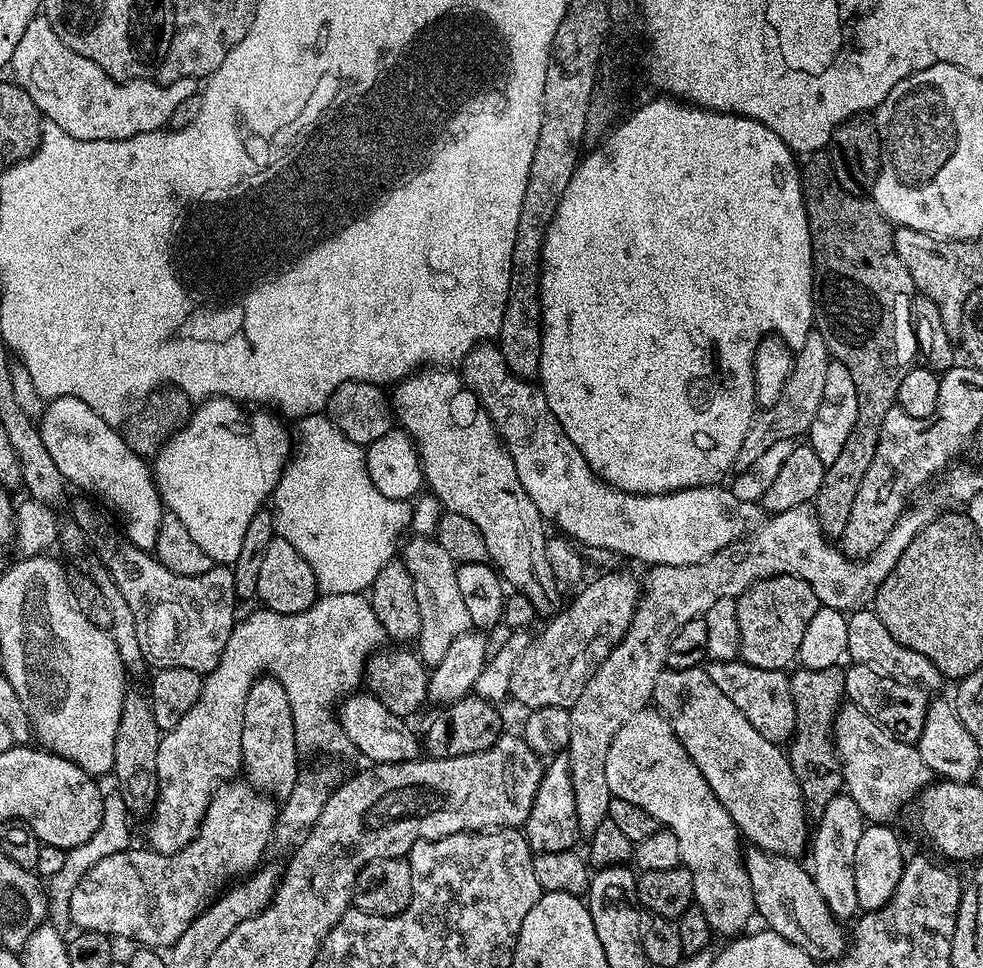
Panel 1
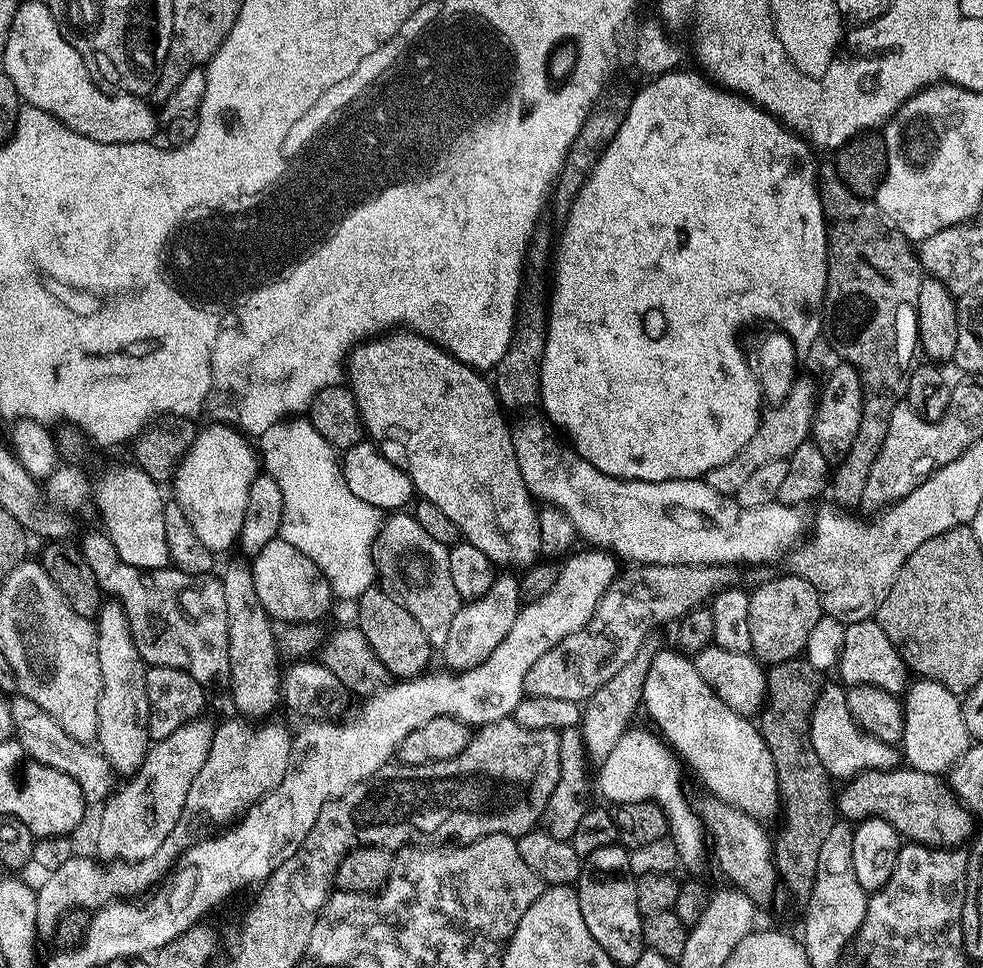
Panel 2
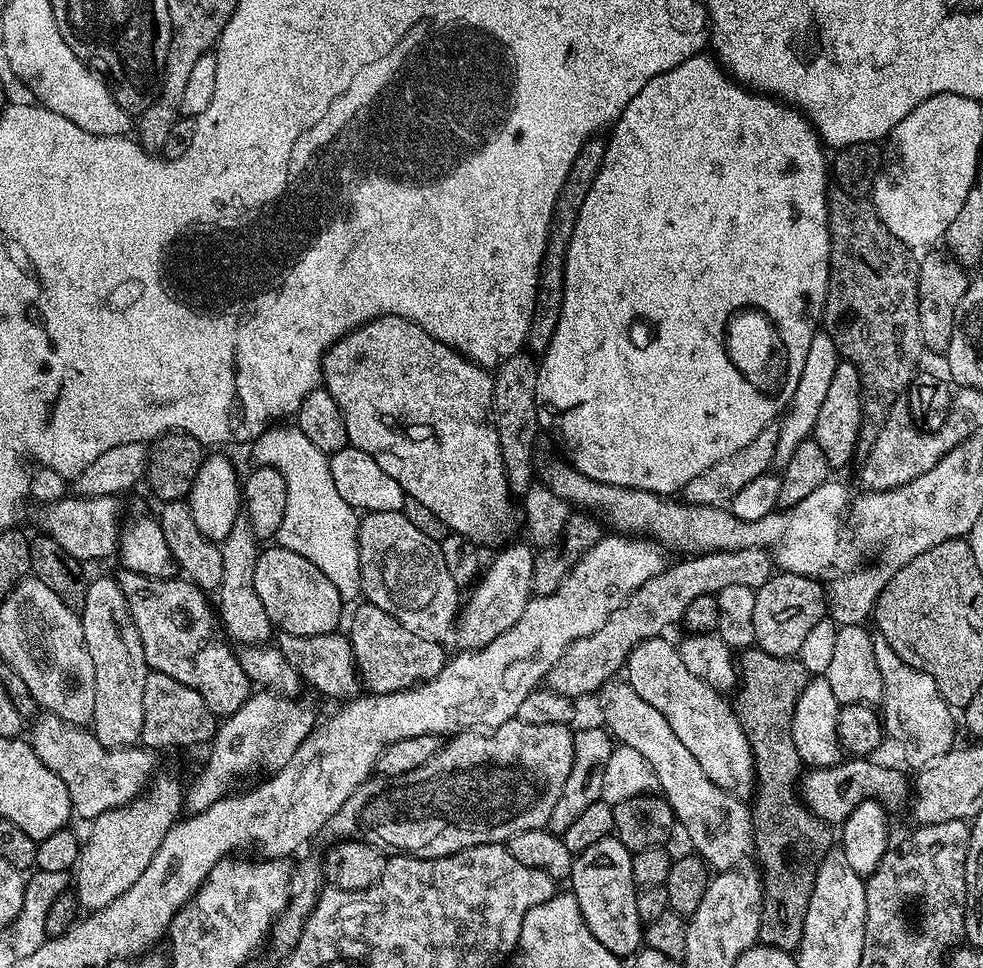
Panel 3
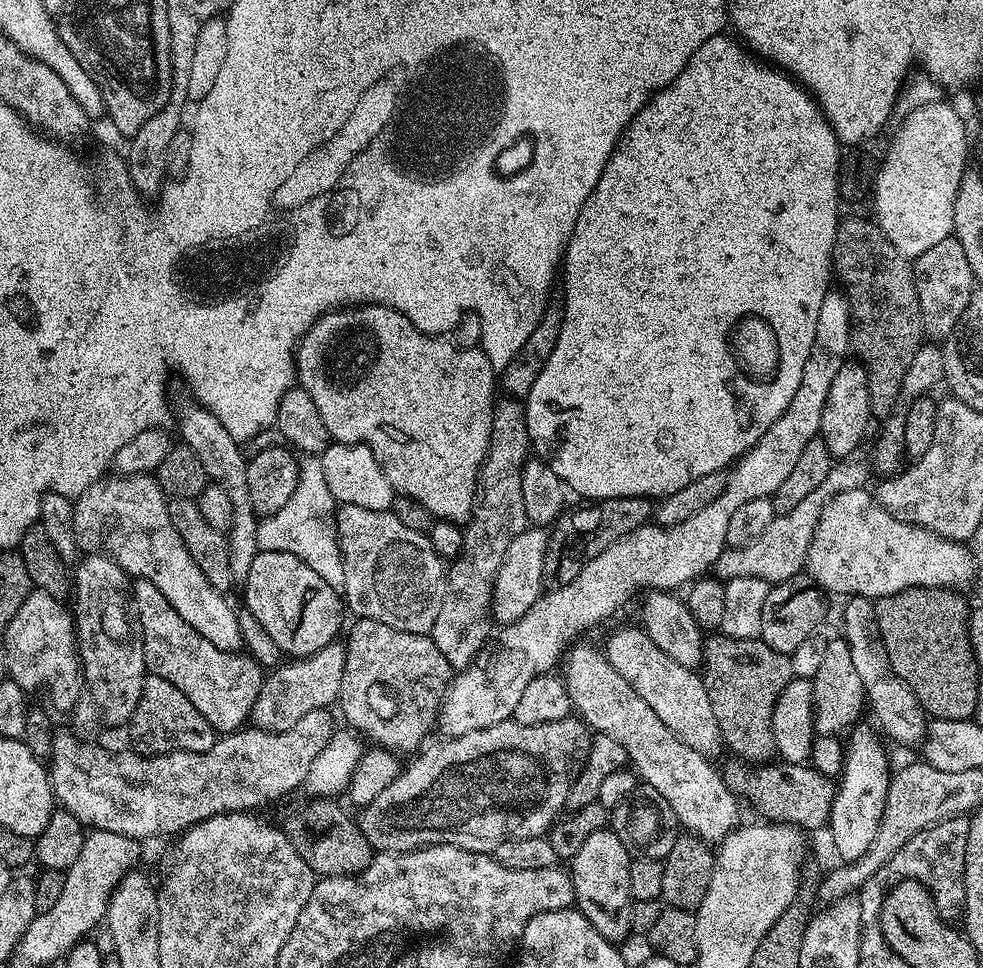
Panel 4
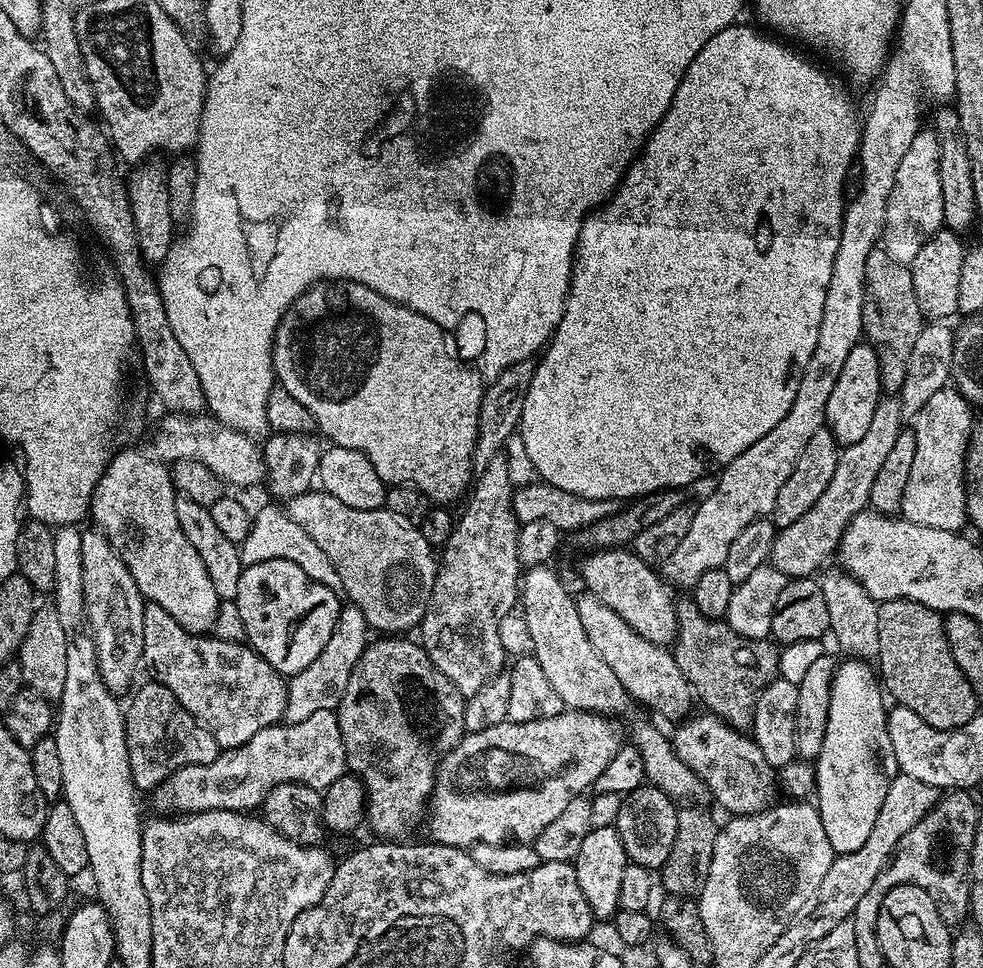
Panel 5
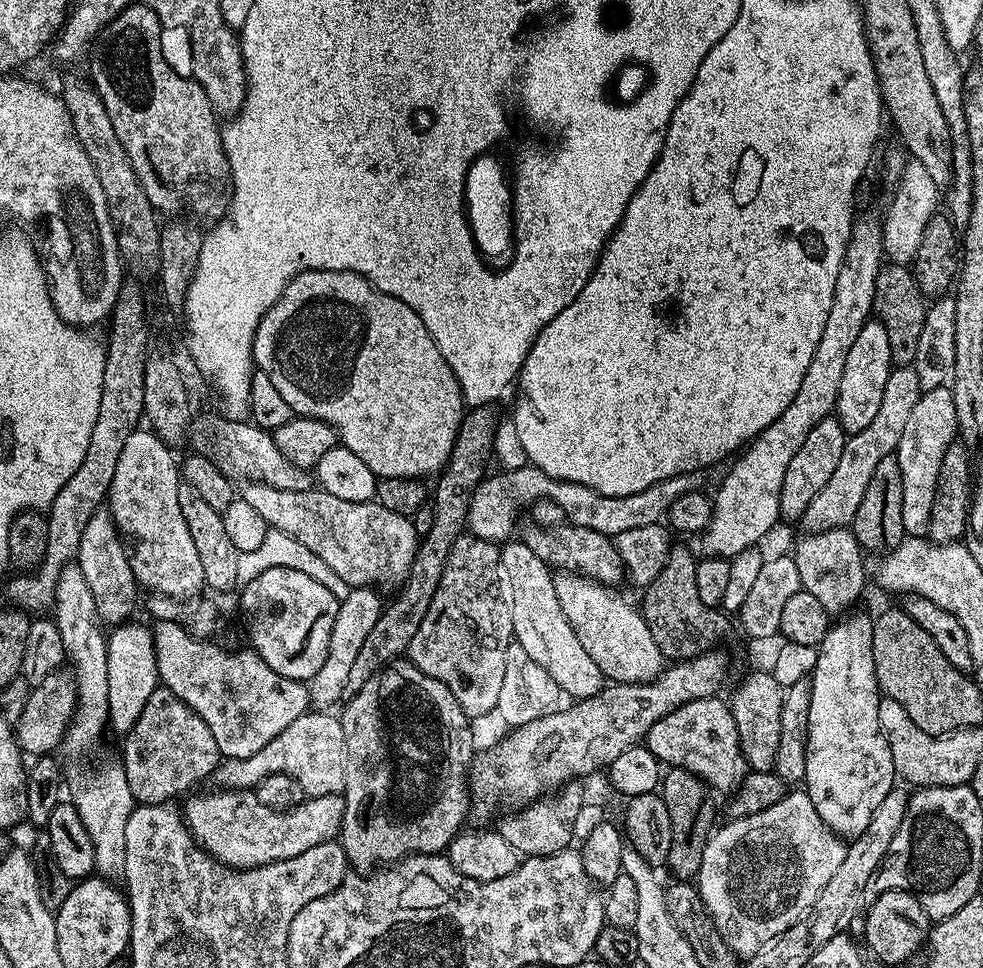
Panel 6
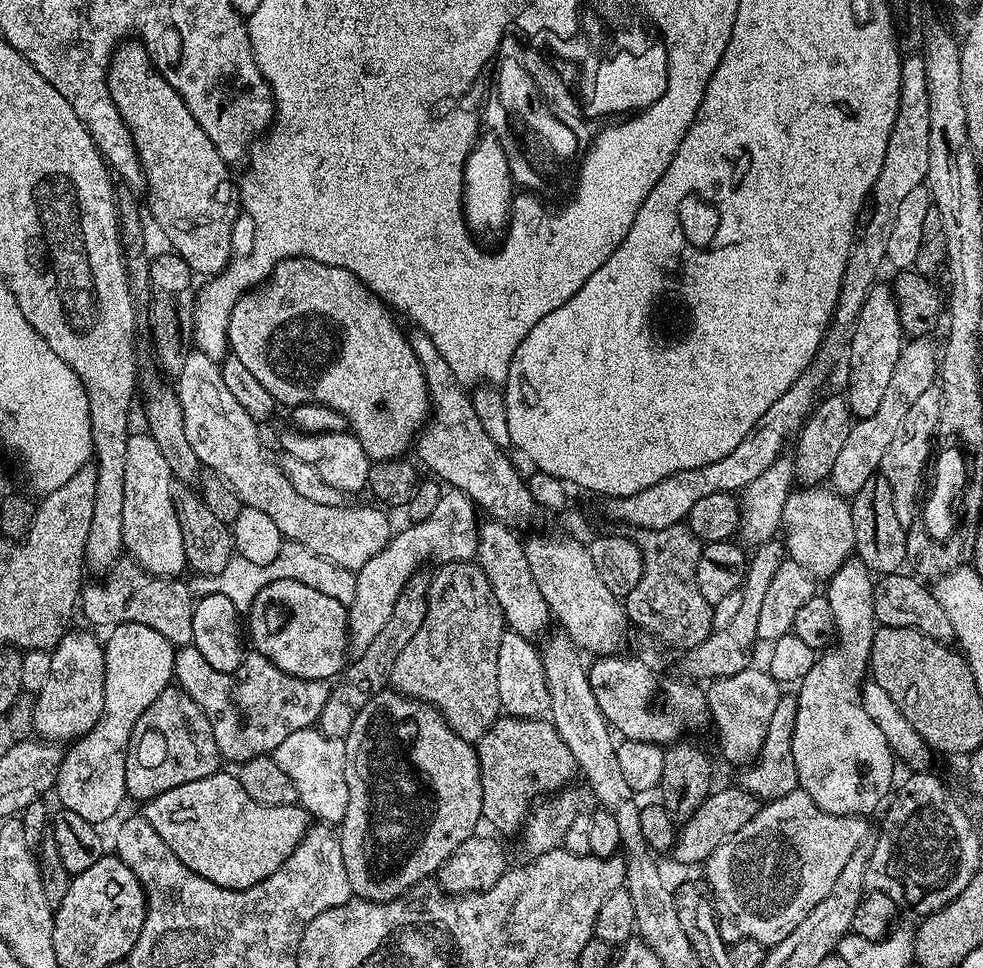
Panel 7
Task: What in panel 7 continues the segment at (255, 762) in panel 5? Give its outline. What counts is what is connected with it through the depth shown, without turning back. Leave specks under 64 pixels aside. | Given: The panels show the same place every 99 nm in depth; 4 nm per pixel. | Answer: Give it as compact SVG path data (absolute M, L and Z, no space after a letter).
M319 727L294 730L294 734L286 734L282 742L270 753L272 760L278 762L282 774L294 782L294 790L298 790L298 803L306 809L311 817L328 826L339 825L346 814L348 791L346 790L346 750L343 739L328 736Z

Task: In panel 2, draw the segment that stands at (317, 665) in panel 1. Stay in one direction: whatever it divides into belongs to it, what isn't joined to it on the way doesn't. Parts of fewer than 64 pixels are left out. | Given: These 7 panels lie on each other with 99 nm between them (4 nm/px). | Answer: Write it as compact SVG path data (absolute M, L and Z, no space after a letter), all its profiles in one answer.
M205 718L192 720L174 730L170 738L155 741L135 776L127 781L124 789L113 791L103 801L100 829L96 832L96 848L104 858L119 858L125 862L148 862L168 840L176 828L184 807L189 807L193 795L192 783L212 753L214 724Z

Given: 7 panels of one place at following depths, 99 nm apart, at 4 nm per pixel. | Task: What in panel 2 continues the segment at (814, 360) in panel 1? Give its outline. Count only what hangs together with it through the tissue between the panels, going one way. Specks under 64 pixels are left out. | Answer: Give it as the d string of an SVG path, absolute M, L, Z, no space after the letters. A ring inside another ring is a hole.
M805 374L797 375L796 381L790 386L788 396L779 404L769 407L761 415L758 430L754 430L754 438L738 450L738 454L730 462L710 470L707 474L708 487L718 490L718 494L735 497L736 491L758 470L758 466L766 466L766 462L787 460L812 435L812 419L816 413L818 399L818 384ZM769 411L769 412L768 412Z

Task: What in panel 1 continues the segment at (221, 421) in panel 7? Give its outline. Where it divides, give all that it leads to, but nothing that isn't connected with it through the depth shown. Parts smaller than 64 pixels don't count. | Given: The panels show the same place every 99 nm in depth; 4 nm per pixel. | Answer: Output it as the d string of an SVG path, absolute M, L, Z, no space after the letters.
M413 535L411 539L405 548L403 545L402 559L406 570L410 570L414 578L414 598L418 598L418 655L425 665L434 666L442 662L446 650L450 650L450 642L469 631L470 614L466 614L466 605L462 603L462 593L458 590L456 561L446 554L446 550L442 550L442 546L431 535Z

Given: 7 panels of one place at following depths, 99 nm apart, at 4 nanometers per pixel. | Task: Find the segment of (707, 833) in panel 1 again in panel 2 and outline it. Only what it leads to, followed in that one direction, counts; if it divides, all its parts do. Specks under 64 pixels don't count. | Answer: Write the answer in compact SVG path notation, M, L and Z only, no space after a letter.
M633 727L622 734L618 746L599 765L600 792L613 805L626 802L646 802L654 800L668 819L668 830L680 855L680 863L686 869L696 872L704 864L706 850L706 824L692 809L690 801L684 797L684 784L680 781L681 761L671 747L655 731Z

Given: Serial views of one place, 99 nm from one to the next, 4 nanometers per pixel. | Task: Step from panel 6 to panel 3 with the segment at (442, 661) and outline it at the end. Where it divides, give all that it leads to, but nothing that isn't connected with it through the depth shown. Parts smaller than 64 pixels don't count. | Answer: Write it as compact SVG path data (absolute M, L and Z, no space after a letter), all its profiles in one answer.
M521 350L514 353L495 369L492 382L492 419L502 450L508 486L516 494L523 493L534 480L531 468L532 447L536 444L536 432L538 433L540 428L536 413L537 386L538 364L527 351Z

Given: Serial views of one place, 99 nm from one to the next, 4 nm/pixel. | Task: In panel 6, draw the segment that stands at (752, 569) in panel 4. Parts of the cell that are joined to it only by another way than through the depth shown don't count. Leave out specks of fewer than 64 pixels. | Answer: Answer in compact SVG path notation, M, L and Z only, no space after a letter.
M912 366L893 367L890 378L886 378L886 390L882 393L882 407L878 415L866 430L851 433L845 439L842 459L830 477L830 482L818 490L814 502L806 510L802 521L808 532L825 532L831 528L848 528L854 514L858 514L858 505L862 503L862 494L866 494L866 485L874 474L878 462L882 458L895 453L898 442L902 438L902 430L906 430L906 421L910 419L910 410L921 396L918 374Z

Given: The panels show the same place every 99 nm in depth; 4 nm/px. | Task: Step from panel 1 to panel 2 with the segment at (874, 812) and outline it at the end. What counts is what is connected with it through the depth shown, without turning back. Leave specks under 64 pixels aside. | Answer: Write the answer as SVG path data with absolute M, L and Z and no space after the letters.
M825 683L821 687L816 704L812 708L810 742L814 754L818 754L818 762L826 766L829 776L840 782L847 782L861 772L892 770L898 764L898 752L893 745L870 735L856 723L856 719L850 714L845 685Z

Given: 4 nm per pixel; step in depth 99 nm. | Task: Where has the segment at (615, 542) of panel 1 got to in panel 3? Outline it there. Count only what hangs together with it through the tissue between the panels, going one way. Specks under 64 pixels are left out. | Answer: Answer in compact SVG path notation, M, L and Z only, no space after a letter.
M564 458L552 460L545 466L542 482L573 509L599 518L607 527L608 524L612 527L609 529L620 534L643 534L661 546L669 544L677 548L680 554L762 548L774 553L774 564L780 572L813 578L831 577L831 572L848 560L844 536L840 533L840 515L844 511L845 515L850 508L848 488L836 478L818 486L818 490L802 498L793 508L771 512L766 518L758 518L758 522L746 522L724 506L686 504L646 490L603 484L586 478Z

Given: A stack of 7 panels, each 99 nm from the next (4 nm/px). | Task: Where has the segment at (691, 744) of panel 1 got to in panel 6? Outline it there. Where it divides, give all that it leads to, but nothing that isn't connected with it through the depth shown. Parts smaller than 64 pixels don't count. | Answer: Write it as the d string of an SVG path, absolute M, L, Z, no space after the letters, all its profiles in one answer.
M560 572L554 579L554 592L558 594L566 620L574 626L578 642L598 662L598 670L602 670L604 677L617 684L655 681L666 667L666 657L660 653L658 642L654 642L654 634L650 634L641 609L631 608L616 591L615 587L599 584L578 572Z

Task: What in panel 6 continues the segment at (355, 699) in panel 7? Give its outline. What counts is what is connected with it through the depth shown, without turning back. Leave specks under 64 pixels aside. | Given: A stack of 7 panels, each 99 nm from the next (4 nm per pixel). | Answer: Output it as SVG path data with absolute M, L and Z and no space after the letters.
M485 406L465 411L460 432L452 447L452 459L439 473L440 481L437 482L436 492L434 488L434 495L430 500L434 526L430 526L430 531L425 536L419 537L410 574L404 579L399 591L393 595L397 596L389 604L387 601L378 622L374 622L374 627L366 637L366 643L358 650L354 667L350 670L350 678L346 678L346 693L362 690L369 678L375 676L381 668L387 668L397 658L403 657L410 642L414 642L414 634L418 634L418 626L422 626L422 618L426 618L426 610L430 610L434 590L438 590L438 582L450 558L450 550L456 539L465 531L468 523L468 503L471 502L474 490L481 480L485 479L484 459L492 456L492 443L498 423L498 415L496 416L494 409L495 407Z

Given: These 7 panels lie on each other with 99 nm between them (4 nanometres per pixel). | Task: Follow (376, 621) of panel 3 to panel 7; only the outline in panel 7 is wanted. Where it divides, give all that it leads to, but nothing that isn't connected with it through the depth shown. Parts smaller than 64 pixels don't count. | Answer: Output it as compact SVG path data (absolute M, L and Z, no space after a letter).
M385 690L378 693L362 710L358 710L358 718L354 718L354 726L350 726L347 736L343 737L346 750L346 814L338 825L338 835L342 846L342 862L346 862L346 878L350 878L353 897L361 900L373 900L381 904L387 900L396 900L404 893L412 891L417 884L435 877L440 868L470 838L476 831L476 823L482 820L482 784L480 782L480 767L476 757L475 747L444 721L444 716L432 705L413 700L411 696L401 696L395 690Z

